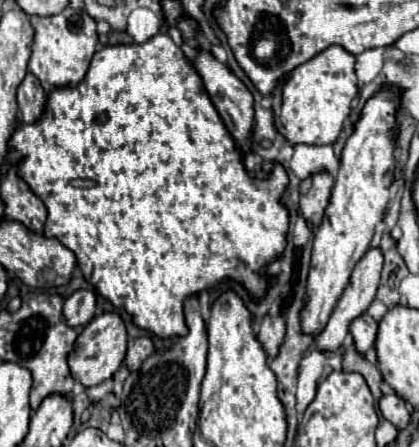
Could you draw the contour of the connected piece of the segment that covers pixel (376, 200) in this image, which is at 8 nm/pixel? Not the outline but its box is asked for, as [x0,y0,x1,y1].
[303,91,399,335]

